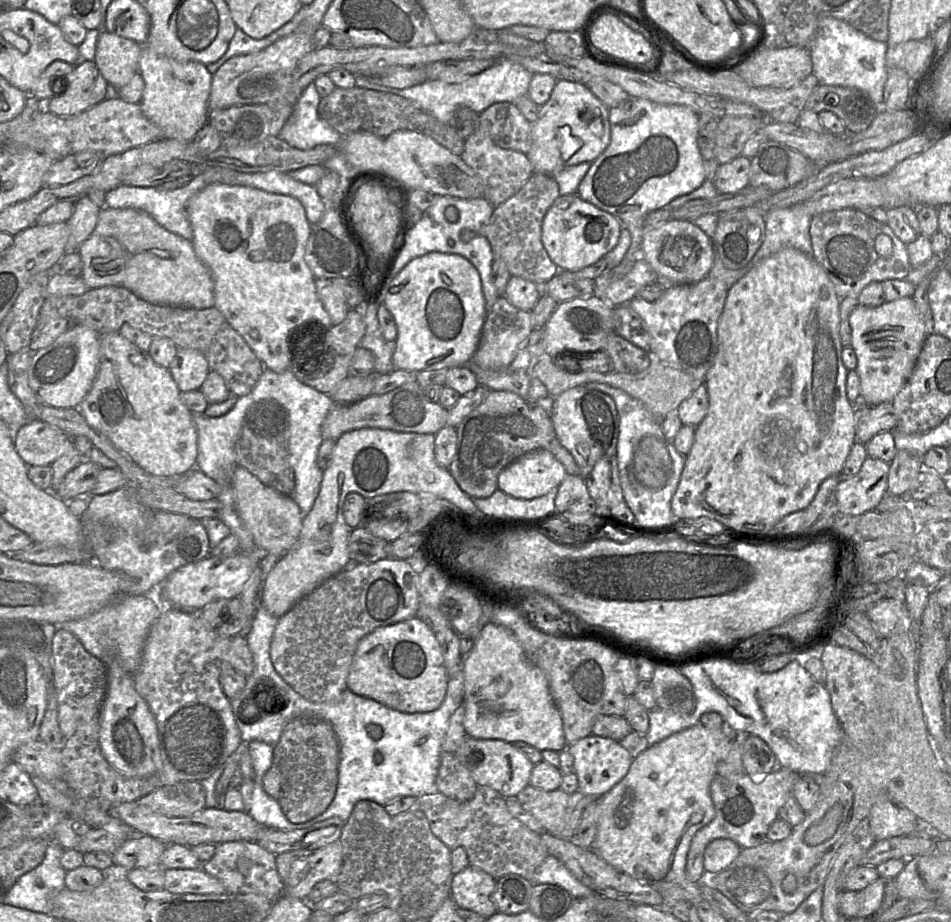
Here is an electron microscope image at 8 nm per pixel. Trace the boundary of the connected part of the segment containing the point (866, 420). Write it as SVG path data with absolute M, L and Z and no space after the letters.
M892 402L859 407L856 419L856 442L867 444L876 434L896 429L897 418Z

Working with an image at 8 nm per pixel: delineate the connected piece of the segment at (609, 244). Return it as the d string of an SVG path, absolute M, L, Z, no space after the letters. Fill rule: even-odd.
M576 193L560 195L545 214L541 241L560 271L575 271L603 258L617 244L622 226L612 214L583 200Z

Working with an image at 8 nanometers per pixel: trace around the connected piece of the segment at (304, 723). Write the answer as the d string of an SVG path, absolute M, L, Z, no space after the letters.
M299 716L285 726L278 744L274 747L273 764L281 774L278 801L282 812L291 823L307 822L327 810L336 794L339 761L339 741L327 721Z

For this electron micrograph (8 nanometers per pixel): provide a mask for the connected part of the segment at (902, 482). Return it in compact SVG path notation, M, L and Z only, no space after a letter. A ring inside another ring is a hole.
M899 450L889 466L887 493L894 496L906 496L923 469L922 460L907 451Z

